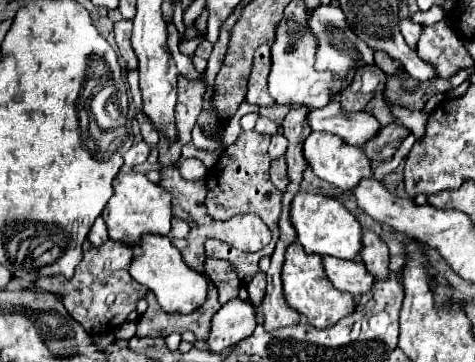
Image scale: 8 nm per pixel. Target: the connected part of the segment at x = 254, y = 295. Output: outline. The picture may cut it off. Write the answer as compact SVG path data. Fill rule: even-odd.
M257 272L255 278L253 278L253 282L249 282L249 288L247 288L247 290L249 290L249 302L251 302L255 308L259 308L261 302L263 302L265 286L267 286L267 278L265 278L263 272Z

